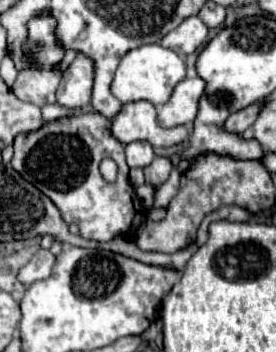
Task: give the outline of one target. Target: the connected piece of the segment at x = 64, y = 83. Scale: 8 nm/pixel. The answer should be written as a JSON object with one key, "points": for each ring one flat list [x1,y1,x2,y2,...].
{"points":[[77,55,65,69,57,87,57,105,65,109,81,109,91,103,93,63,85,55]]}

